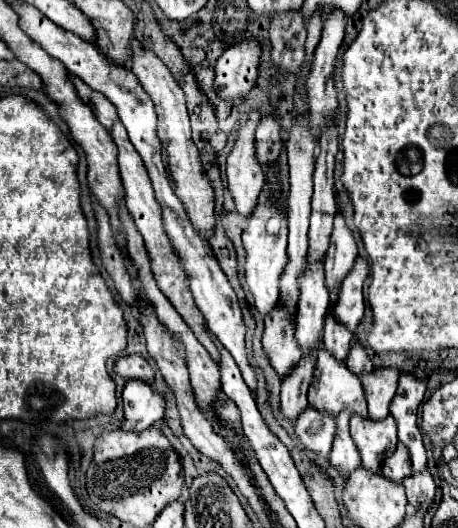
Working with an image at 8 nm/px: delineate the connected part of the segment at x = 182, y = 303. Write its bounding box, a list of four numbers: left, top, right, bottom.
[110,122,218,360]

